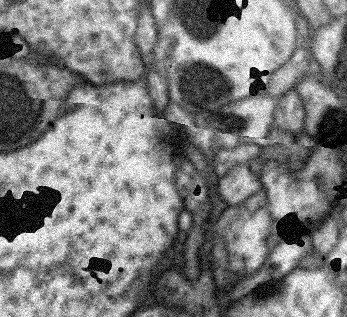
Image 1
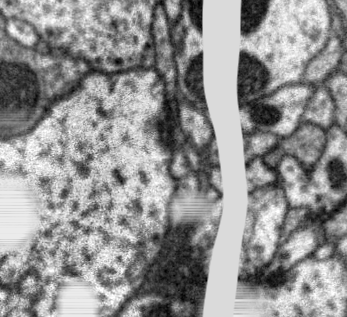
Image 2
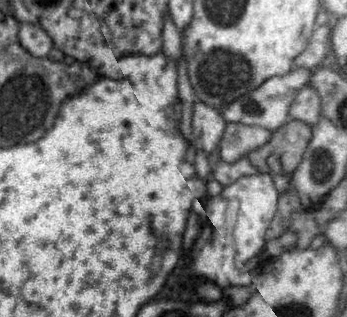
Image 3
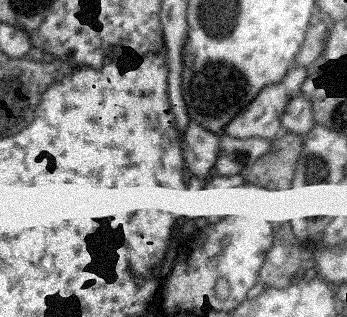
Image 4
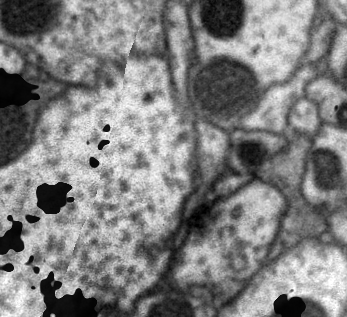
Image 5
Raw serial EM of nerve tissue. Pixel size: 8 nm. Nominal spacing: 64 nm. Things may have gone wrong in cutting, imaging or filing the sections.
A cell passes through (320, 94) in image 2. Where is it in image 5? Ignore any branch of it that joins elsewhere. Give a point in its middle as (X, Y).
(304, 119)

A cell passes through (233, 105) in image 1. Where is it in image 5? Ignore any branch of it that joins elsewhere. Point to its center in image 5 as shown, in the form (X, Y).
(272, 114)

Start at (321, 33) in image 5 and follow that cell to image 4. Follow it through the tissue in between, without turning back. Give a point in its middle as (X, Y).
(312, 49)

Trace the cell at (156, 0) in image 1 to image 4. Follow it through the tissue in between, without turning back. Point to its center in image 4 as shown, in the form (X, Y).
(174, 18)

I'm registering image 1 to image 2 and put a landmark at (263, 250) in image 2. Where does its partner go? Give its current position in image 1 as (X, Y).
(249, 261)

